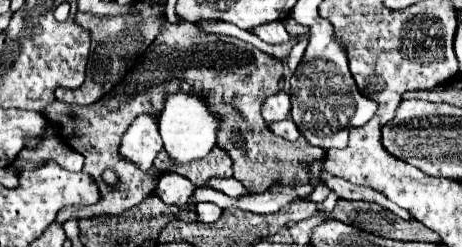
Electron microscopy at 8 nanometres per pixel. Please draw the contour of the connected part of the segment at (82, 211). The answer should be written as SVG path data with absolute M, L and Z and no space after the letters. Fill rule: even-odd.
M161 17L161 21L161 35L143 53L143 57L135 65L135 71L131 71L119 85L105 93L101 101L95 101L87 107L69 107L65 103L53 101L47 109L43 109L47 119L55 119L55 123L59 123L59 139L85 157L83 171L93 173L93 177L103 177L101 171L112 169L119 178L116 185L101 185L101 201L97 205L65 207L57 215L57 221L65 223L69 217L83 219L101 213L121 213L129 207L139 205L151 193L153 181L149 181L149 177L145 177L141 171L133 169L129 161L121 161L117 157L117 149L121 135L135 121L135 117L141 113L153 113L157 117L157 113L161 113L161 97L165 97L165 93L171 93L173 89L201 89L201 93L209 91L209 97L215 97L217 105L221 105L221 113L225 113L225 125L221 125L221 129L217 131L217 147L225 149L231 155L233 177L241 179L241 183L249 191L263 193L275 183L289 185L293 179L297 179L299 185L325 183L341 199L377 203L399 215L401 219L411 217L409 211L401 209L373 189L349 185L339 177L325 177L325 151L309 145L307 139L287 141L267 129L267 123L261 117L261 105L269 95L275 95L281 89L279 79L283 77L283 65L277 57L265 55L257 47L235 37L203 35L199 25L185 25L185 21L171 25L165 17ZM71 111L77 113L79 119L71 119Z

